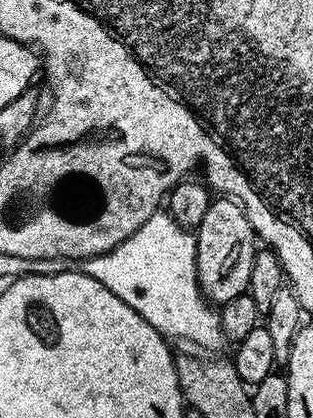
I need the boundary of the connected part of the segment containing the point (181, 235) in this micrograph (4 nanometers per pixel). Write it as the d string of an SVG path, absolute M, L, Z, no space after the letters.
M157 212L133 232L117 248L113 248L104 254L98 254L92 258L82 259L77 268L85 276L93 276L113 296L125 300L129 308L133 308L144 320L168 340L174 338L184 338L187 342L192 342L195 346L204 346L204 351L215 352L219 345L224 345L223 330L219 327L219 316L216 307L204 298L199 290L199 277L197 276L197 264L195 263L195 234L186 230L177 220L171 218L170 213Z

